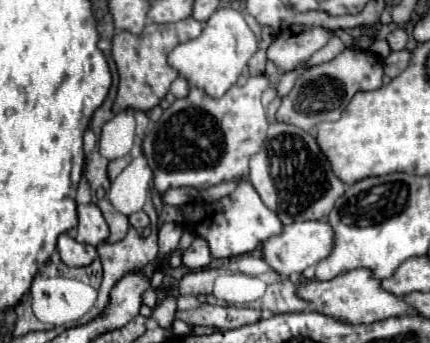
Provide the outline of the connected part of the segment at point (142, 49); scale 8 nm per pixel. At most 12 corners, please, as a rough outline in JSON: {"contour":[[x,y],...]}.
{"contour":[[195,18],[117,32],[113,112],[151,110],[179,76],[167,54],[201,34]]}

